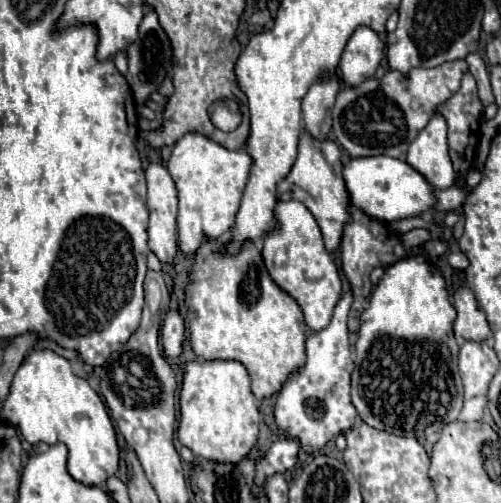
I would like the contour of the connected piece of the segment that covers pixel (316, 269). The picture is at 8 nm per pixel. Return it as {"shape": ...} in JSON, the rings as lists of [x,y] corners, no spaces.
{"shape":[[[279,202],[275,206],[275,222],[277,228],[269,230],[263,238],[265,266],[275,284],[299,302],[305,314],[305,324],[311,330],[323,330],[323,326],[331,322],[333,308],[341,298],[341,276],[337,264],[323,246],[323,236],[313,214],[301,202]]]}

